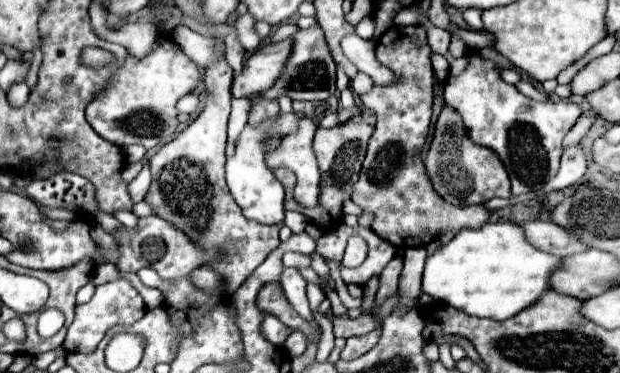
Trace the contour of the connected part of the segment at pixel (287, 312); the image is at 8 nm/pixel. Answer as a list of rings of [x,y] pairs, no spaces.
[[[268,283],[268,285],[264,285],[264,289],[260,289],[260,293],[258,293],[256,303],[258,303],[258,309],[262,309],[262,311],[266,311],[266,313],[272,313],[274,317],[278,317],[278,319],[280,319],[284,325],[288,325],[290,329],[302,331],[302,333],[306,335],[306,339],[308,339],[306,353],[310,353],[310,357],[314,357],[312,353],[316,353],[316,349],[318,349],[318,345],[314,343],[314,337],[316,337],[316,333],[318,333],[320,327],[318,327],[316,319],[308,321],[308,319],[300,317],[300,315],[294,311],[294,307],[292,307],[290,301],[286,299],[286,295],[284,295],[284,291],[282,291],[282,287],[280,287],[278,283]]]

